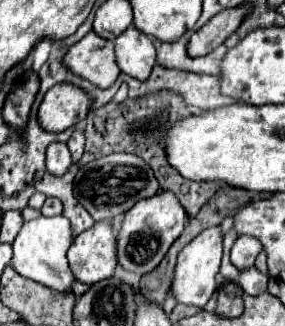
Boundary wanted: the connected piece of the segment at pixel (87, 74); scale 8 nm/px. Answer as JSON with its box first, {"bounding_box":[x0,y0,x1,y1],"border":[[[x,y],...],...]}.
{"bounding_box":[64,31,120,89],"border":[[[94,31],[84,35],[76,45],[70,47],[64,57],[64,65],[82,79],[98,85],[100,89],[110,87],[120,75],[120,67],[114,55],[114,43],[98,37]]]}

